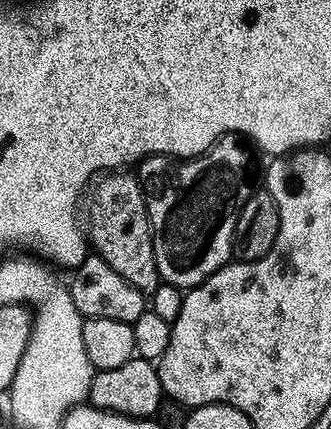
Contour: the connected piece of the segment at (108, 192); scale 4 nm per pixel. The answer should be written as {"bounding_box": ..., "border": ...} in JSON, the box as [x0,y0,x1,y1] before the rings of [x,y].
{"bounding_box":[86,172,162,296],"border":[[[122,172],[117,178],[108,178],[108,182],[100,185],[100,194],[96,194],[96,210],[88,213],[86,234],[92,237],[95,253],[122,280],[134,284],[145,296],[151,296],[162,285],[158,272],[158,264],[154,260],[154,244],[152,243],[152,223],[148,220],[148,202],[144,198],[142,182],[132,182]]]}

